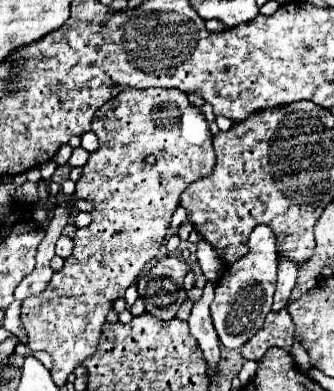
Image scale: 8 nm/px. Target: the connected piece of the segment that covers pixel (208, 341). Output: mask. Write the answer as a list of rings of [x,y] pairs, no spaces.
[[[206,284],[202,298],[192,306],[188,324],[190,324],[190,332],[194,334],[194,338],[198,340],[204,358],[210,366],[218,366],[220,362],[220,348],[218,348],[218,336],[216,330],[212,328],[212,320],[210,320],[210,304],[214,300],[214,286],[216,284]]]

